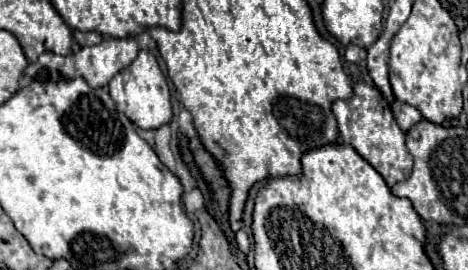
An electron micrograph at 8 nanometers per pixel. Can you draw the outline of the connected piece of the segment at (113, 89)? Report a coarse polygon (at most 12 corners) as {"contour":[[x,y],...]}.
{"contour":[[154,54],[110,80],[110,96],[142,130],[172,120],[170,90]]}

